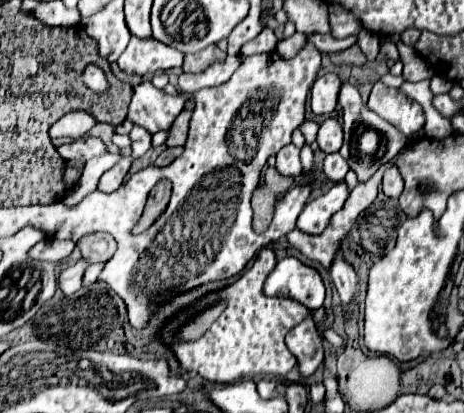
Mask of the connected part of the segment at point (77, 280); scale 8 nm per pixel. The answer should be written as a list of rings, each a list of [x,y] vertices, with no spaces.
[[[77,261],[75,265],[67,267],[61,275],[59,275],[59,289],[63,295],[73,295],[75,291],[81,289],[81,279],[83,279],[83,271],[87,269],[85,261]]]

